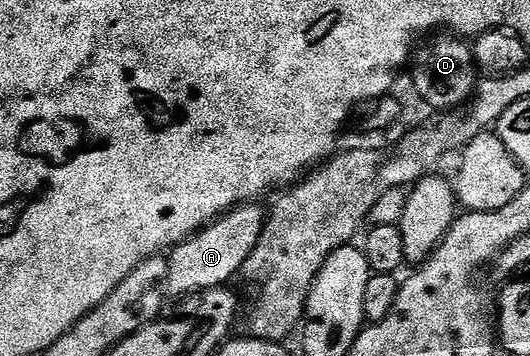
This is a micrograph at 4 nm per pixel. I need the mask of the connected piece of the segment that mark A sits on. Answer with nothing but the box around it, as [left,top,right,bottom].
[165,202,267,296]

